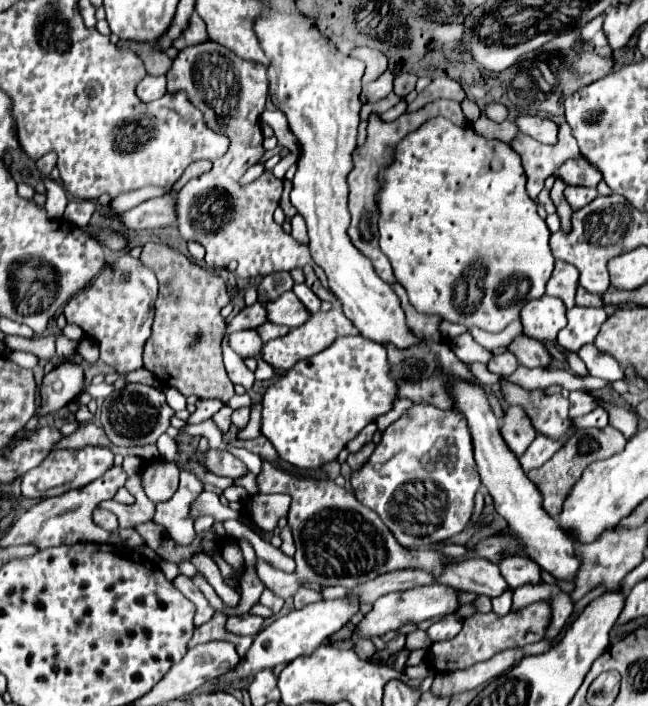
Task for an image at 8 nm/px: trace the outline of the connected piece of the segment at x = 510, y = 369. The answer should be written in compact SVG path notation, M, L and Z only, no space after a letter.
M509 352L497 354L497 356L493 356L493 358L487 362L487 370L493 372L493 374L499 374L499 376L509 376L509 374L513 374L513 372L517 370L517 366L519 366L517 358L515 358L513 354L509 354Z

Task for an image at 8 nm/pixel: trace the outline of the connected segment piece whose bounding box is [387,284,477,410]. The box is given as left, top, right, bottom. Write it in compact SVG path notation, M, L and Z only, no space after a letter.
M393 284L393 290L401 298L401 306L403 306L405 316L407 316L407 326L417 336L423 338L423 342L419 346L413 346L409 350L395 350L393 346L387 346L389 362L391 362L391 368L393 368L393 380L399 386L399 396L397 398L409 398L415 404L433 404L433 406L439 406L441 410L449 410L451 408L451 396L447 394L447 388L445 388L445 374L455 374L457 378L471 380L471 382L477 382L477 380L473 378L469 368L449 350L447 340L439 334L441 318L439 316L429 316L429 314L419 314L409 304L407 292L401 284Z

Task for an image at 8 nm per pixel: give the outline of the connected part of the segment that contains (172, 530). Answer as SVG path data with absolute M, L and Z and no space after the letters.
M179 452L175 456L175 464L181 470L179 488L171 500L157 504L157 512L153 518L157 524L161 524L169 532L169 536L177 544L183 544L183 546L191 544L195 538L191 506L197 500L197 496L203 492L203 482L185 468L189 460L191 460L191 454L187 452Z

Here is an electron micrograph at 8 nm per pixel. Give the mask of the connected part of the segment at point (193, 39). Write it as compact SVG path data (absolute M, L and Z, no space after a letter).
M193 12L191 18L189 18L189 24L187 24L187 30L183 30L183 34L173 42L173 46L177 50L185 48L185 46L193 46L193 44L201 44L201 42L207 42L209 36L205 32L205 22Z

